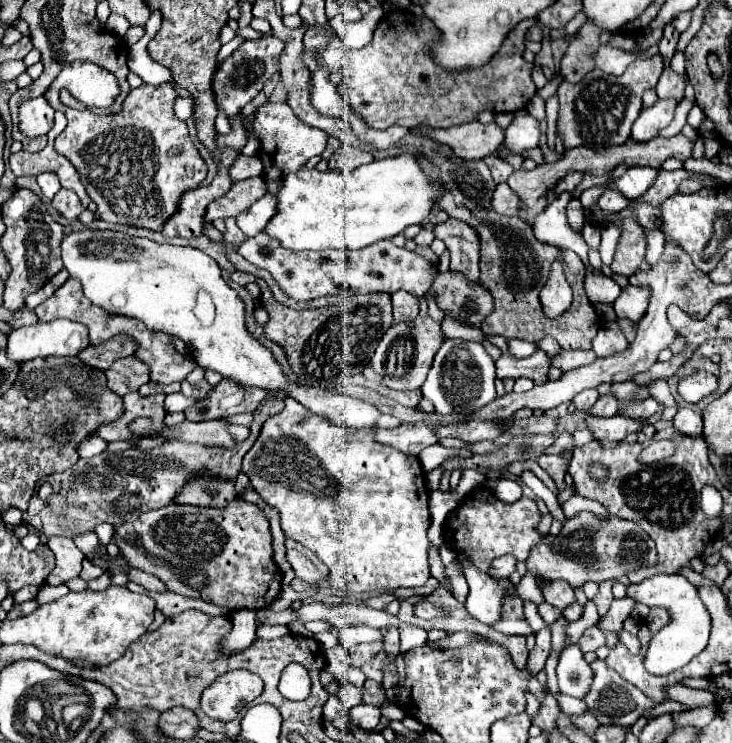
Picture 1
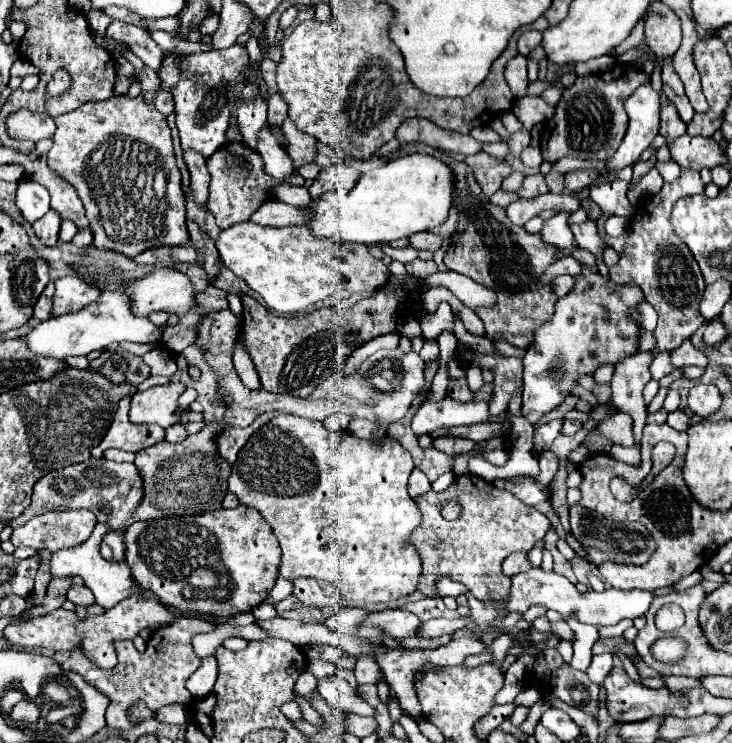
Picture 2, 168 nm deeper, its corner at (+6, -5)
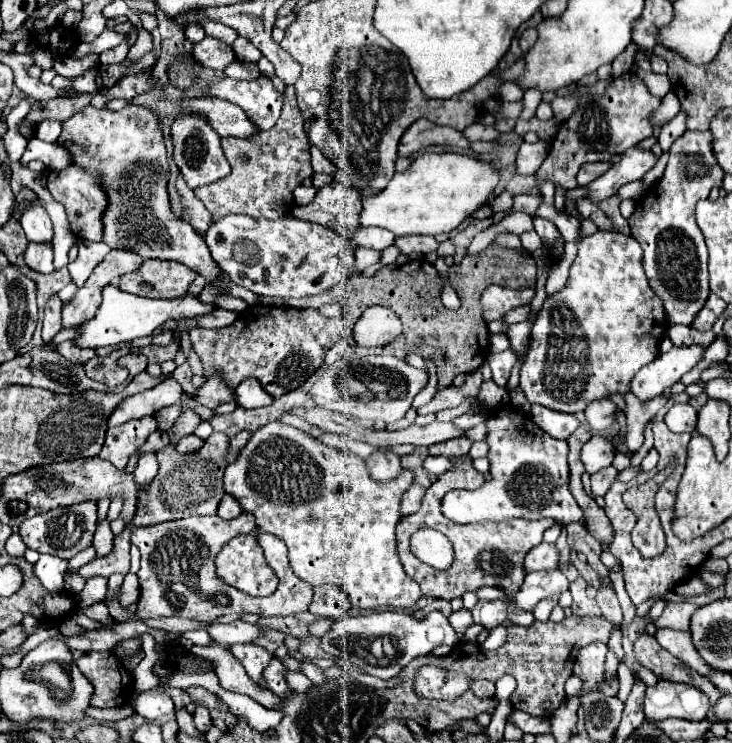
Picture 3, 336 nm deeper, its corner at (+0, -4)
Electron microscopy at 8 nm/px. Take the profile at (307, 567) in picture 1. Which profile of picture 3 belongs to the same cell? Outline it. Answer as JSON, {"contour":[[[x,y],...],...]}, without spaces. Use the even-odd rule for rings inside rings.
{"contour":[[[318,585],[318,587],[314,587],[314,599],[312,599],[308,611],[318,617],[328,617],[328,619],[338,621],[352,611],[352,603],[350,603],[350,597],[346,595],[346,591],[342,591],[340,587]]]}

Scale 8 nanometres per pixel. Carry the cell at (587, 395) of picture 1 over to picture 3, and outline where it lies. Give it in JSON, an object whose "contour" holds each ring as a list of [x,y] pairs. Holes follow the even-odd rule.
{"contour":[[[598,399],[598,401],[590,403],[584,411],[584,415],[594,431],[608,429],[616,421],[616,413],[618,413],[618,407],[610,399]]]}

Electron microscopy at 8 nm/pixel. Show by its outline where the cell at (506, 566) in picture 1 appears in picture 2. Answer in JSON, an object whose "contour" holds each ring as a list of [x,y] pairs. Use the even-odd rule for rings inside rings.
{"contour":[[[510,554],[504,562],[502,562],[502,572],[506,576],[514,576],[514,574],[520,574],[520,572],[528,572],[530,570],[530,562],[528,562],[528,556],[526,554]]]}

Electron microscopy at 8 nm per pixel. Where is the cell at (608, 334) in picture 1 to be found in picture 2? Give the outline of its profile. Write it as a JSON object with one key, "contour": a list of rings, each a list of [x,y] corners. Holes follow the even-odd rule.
{"contour":[[[644,354],[628,356],[620,362],[616,362],[616,372],[612,378],[612,390],[614,390],[614,404],[618,410],[628,412],[634,418],[634,440],[640,444],[642,428],[646,424],[646,404],[642,400],[642,390],[650,382],[650,362],[654,358]]]}

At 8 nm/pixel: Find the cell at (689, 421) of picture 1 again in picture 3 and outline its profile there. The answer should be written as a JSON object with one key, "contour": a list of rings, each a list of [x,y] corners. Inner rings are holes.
{"contour":[[[674,405],[666,413],[666,425],[674,433],[694,433],[698,411],[692,405]]]}

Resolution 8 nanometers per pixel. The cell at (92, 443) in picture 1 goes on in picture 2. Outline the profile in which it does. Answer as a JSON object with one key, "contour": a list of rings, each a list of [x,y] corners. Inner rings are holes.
{"contour":[[[108,449],[104,453],[104,458],[116,462],[134,462],[134,453],[118,449]]]}

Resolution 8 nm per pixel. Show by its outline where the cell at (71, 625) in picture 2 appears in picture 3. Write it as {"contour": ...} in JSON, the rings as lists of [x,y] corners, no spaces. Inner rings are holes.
{"contour":[[[128,573],[126,579],[124,579],[124,585],[122,585],[122,591],[120,591],[120,603],[122,605],[136,603],[138,595],[140,595],[140,591],[138,591],[138,579],[136,579],[136,575]]]}

